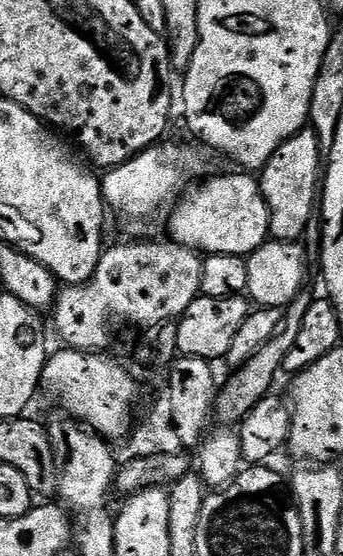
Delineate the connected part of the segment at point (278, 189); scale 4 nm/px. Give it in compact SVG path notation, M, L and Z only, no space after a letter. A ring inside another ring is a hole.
M312 129L292 135L266 162L259 175L261 192L269 207L269 233L274 240L292 243L300 240L308 219L315 214L319 184L323 179L323 158L320 141ZM262 174L262 175L261 175Z

